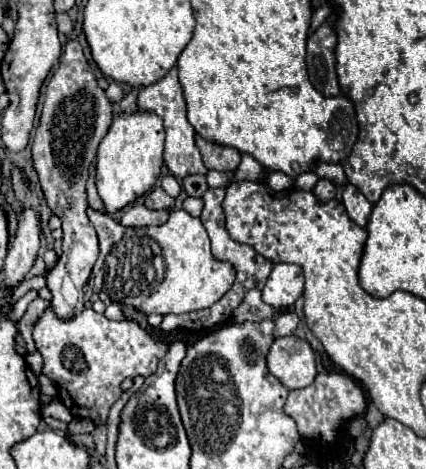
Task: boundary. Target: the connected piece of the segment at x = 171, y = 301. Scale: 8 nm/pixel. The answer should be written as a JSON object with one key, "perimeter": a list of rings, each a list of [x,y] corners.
{"perimeter":[[[89,209],[87,215],[97,231],[101,247],[93,267],[93,283],[97,291],[105,291],[115,303],[131,305],[145,315],[179,315],[211,307],[235,279],[235,269],[231,269],[231,265],[211,257],[203,223],[183,209],[171,211],[167,223],[155,229],[125,229],[107,213],[93,209]]]}

